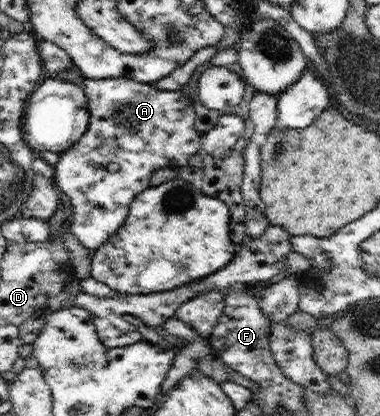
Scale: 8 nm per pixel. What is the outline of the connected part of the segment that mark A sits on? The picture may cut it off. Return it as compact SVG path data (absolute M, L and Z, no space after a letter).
M114 77L87 79L84 82L90 113L88 128L67 151L59 153L58 162L54 165L55 183L68 196L73 206L72 234L89 249L98 249L124 224L130 203L134 201L136 194L151 186L150 178L157 169L186 166L190 156L200 152L214 159L224 159L231 153L246 128L245 120L232 110L222 113L208 131L200 132L195 125L196 111L193 101L180 89L159 90L150 83L131 79Z

